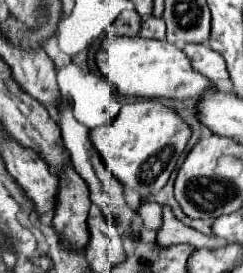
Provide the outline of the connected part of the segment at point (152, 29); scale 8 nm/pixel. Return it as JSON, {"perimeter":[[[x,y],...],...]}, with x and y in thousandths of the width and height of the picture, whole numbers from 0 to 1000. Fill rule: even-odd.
{"perimeter":[[[613,59],[580,88],[580,132],[597,139],[679,139],[679,81],[671,66]]]}

